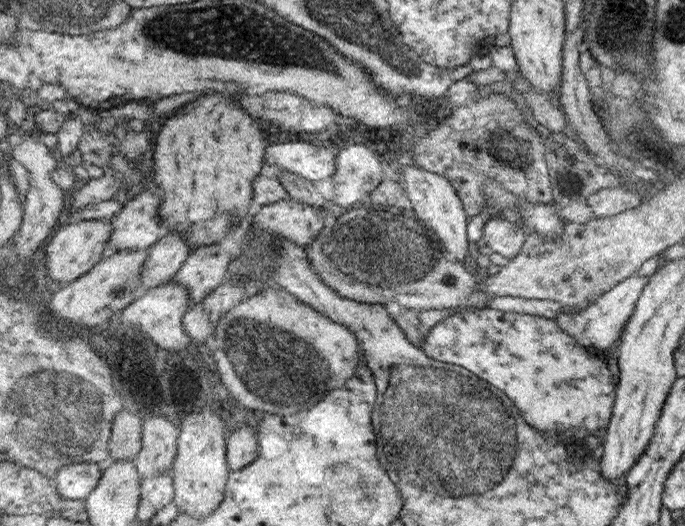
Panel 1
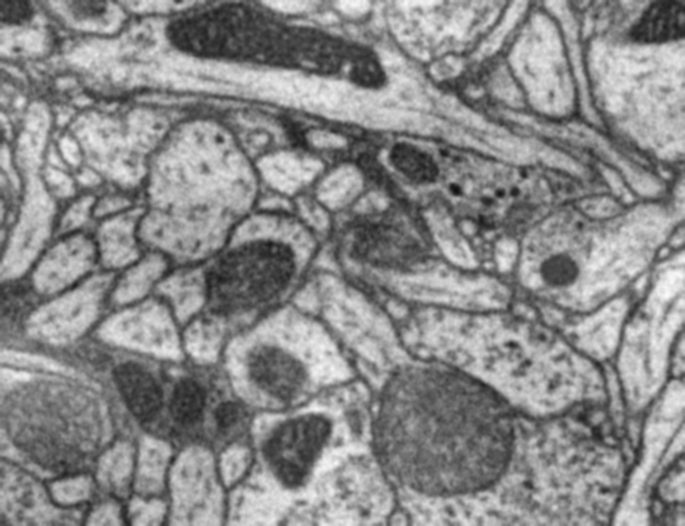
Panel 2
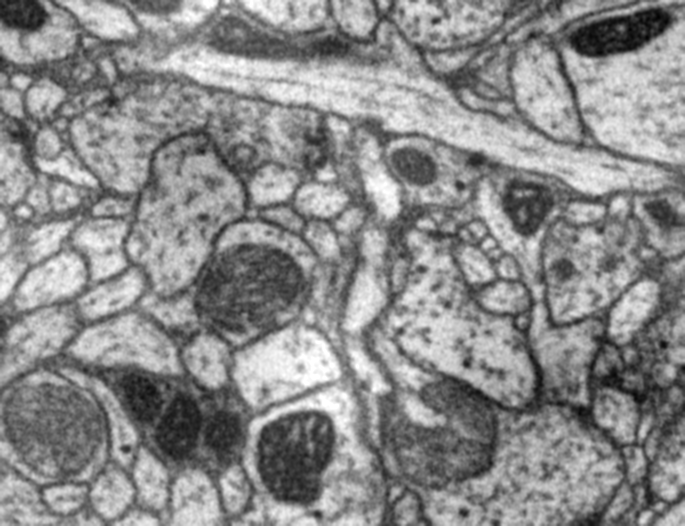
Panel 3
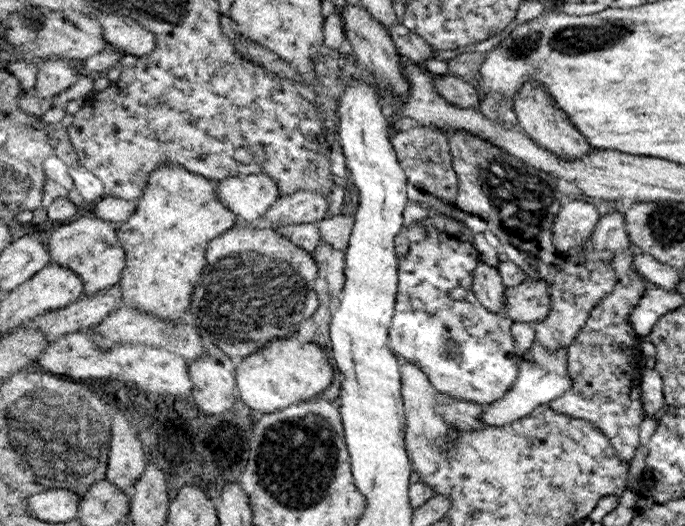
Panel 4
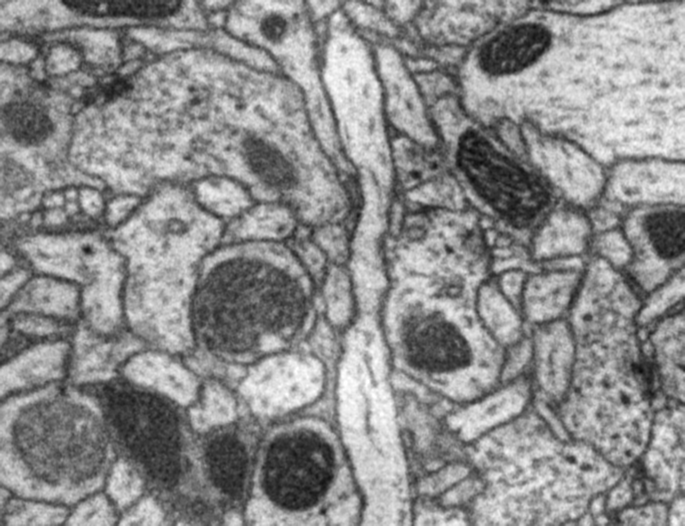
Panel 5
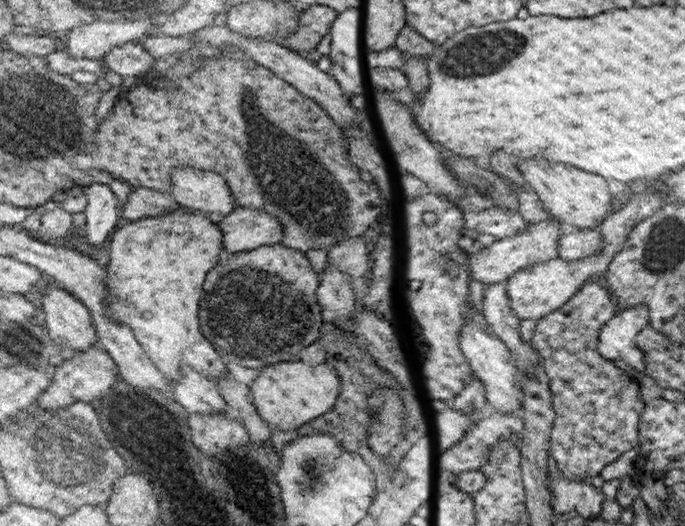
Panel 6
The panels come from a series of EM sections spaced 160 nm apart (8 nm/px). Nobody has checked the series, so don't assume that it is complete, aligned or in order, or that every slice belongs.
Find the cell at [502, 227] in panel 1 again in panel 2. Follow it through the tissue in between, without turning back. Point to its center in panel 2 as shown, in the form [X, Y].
[507, 249]

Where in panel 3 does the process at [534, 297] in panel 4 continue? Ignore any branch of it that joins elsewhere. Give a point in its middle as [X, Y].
[507, 297]

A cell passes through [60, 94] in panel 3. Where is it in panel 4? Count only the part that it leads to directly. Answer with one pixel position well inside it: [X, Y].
[56, 76]

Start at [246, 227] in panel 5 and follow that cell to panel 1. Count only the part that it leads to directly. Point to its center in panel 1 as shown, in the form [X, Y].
[358, 170]

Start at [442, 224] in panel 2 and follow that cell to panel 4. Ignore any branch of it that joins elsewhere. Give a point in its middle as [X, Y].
[489, 288]

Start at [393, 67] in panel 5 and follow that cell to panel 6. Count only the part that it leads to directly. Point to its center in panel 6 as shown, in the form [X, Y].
[392, 122]

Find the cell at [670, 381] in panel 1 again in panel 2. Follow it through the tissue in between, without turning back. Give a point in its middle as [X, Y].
[649, 339]

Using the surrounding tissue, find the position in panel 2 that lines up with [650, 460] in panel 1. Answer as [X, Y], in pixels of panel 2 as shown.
[650, 460]

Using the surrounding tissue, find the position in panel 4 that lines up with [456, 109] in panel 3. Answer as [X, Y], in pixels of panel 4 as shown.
[456, 109]

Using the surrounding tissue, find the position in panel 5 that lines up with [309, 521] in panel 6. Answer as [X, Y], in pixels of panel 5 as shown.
[294, 523]

